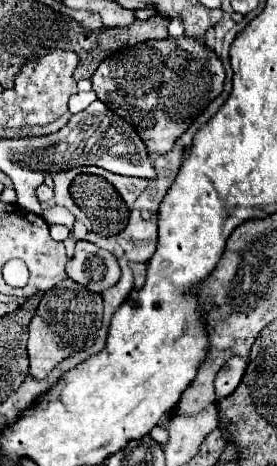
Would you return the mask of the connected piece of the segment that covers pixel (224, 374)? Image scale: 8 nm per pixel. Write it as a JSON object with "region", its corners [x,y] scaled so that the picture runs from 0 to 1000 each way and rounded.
{"region":[[[834,764],[819,773],[819,781],[791,794],[783,811],[776,811],[776,837],[783,850],[827,850],[870,820],[877,803],[892,790],[892,773],[863,768],[863,764]]]}

